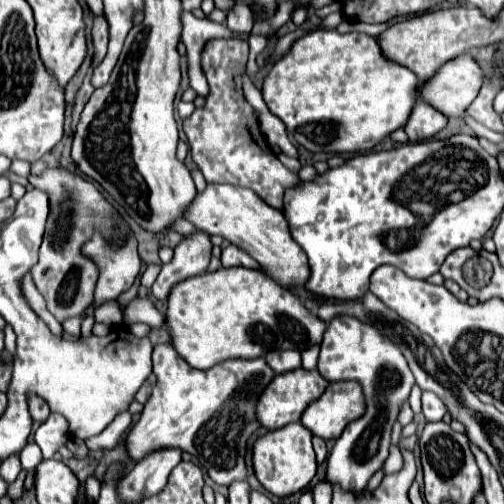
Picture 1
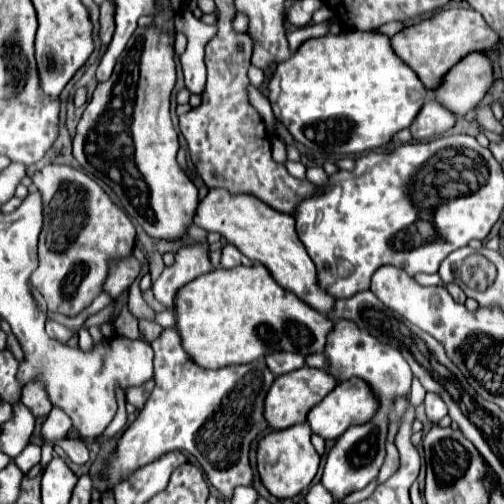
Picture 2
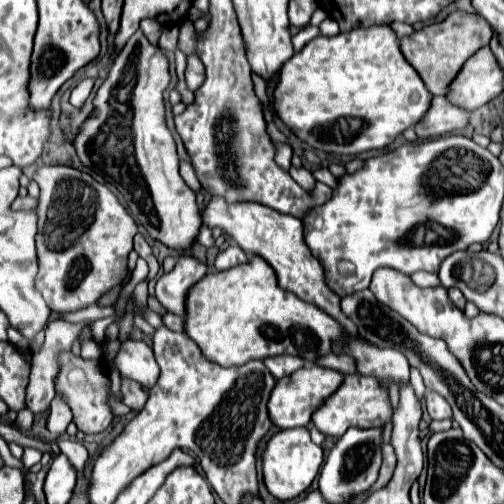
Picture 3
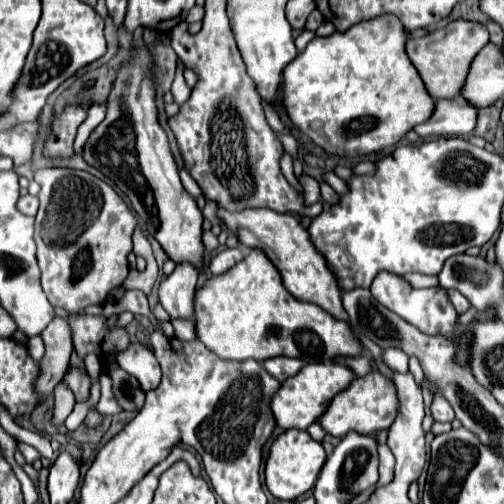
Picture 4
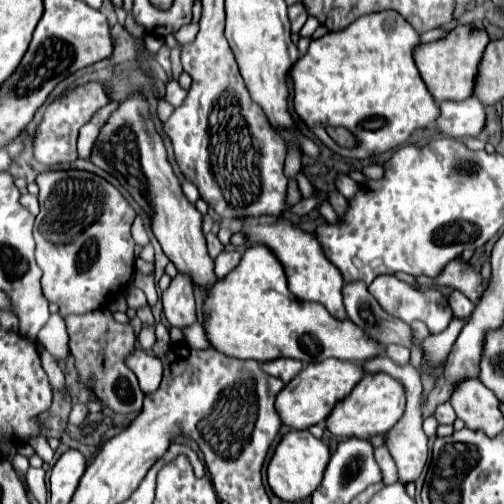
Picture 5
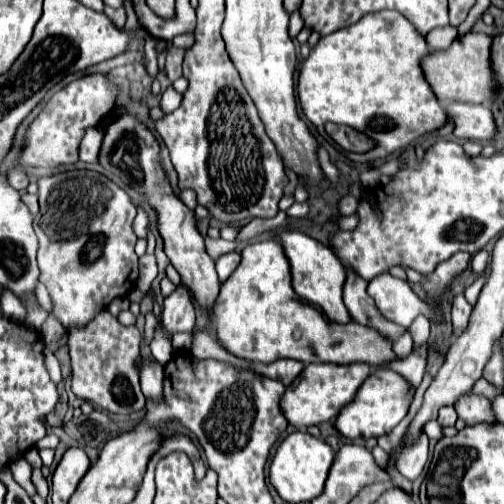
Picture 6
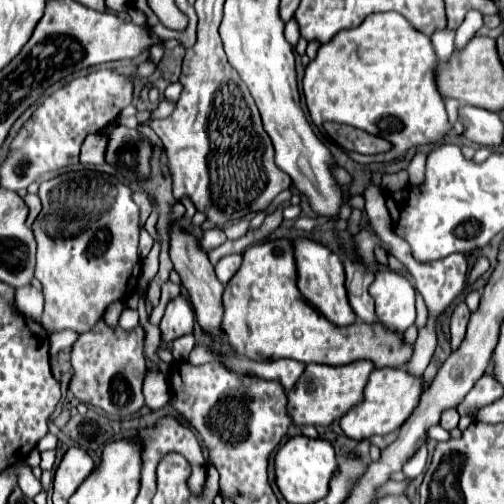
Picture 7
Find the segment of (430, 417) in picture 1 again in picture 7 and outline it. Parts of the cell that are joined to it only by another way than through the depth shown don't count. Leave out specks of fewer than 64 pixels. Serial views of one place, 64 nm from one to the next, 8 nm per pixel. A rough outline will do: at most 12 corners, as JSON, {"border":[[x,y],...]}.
{"border":[[448,408],[442,412],[440,426],[452,430],[458,426],[458,410]]}

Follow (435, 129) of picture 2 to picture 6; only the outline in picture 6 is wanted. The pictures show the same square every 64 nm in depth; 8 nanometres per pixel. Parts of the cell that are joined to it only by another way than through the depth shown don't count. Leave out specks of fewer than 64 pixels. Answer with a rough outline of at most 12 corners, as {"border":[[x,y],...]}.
{"border":[[452,102],[446,118],[460,140],[492,140],[486,104]]}

